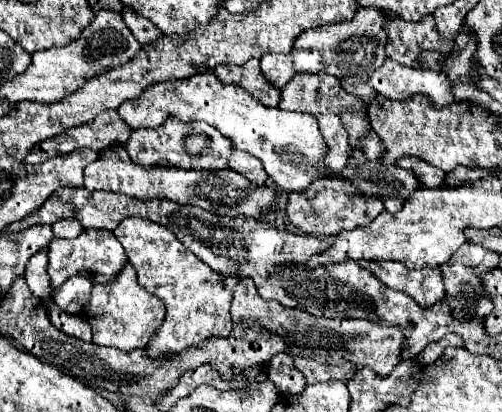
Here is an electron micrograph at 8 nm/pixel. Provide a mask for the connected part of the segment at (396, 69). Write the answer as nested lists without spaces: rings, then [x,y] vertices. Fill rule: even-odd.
[[[387,59],[383,67],[369,77],[367,83],[383,97],[395,101],[409,99],[417,93],[425,95],[433,107],[445,107],[455,101],[449,91],[451,83],[447,83],[447,77],[443,77],[443,73],[405,67],[391,59]]]

